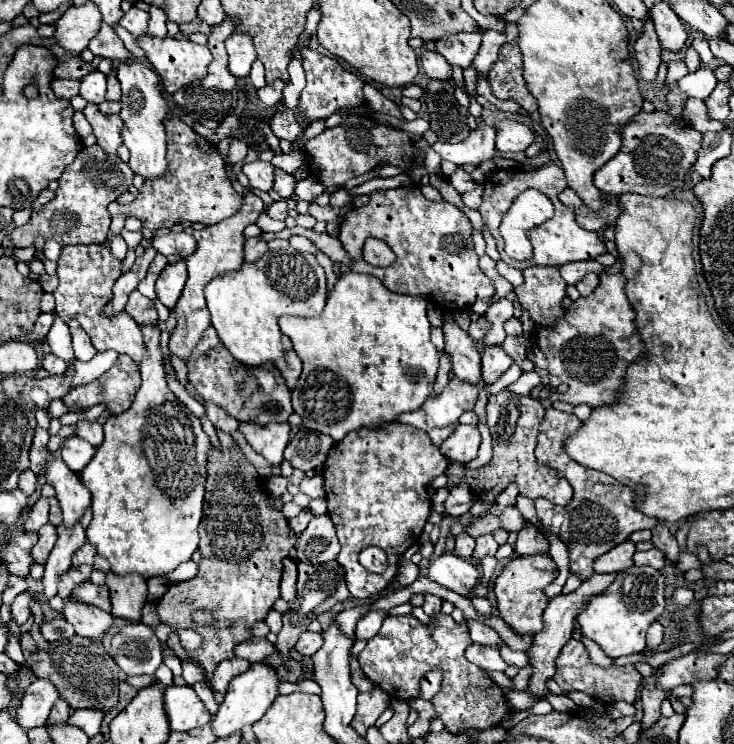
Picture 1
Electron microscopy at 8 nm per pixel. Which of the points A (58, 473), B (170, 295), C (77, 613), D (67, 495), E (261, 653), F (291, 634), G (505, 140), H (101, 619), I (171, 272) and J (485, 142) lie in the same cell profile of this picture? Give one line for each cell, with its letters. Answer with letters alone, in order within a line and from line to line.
A D
B I
C H
E
F
G
J

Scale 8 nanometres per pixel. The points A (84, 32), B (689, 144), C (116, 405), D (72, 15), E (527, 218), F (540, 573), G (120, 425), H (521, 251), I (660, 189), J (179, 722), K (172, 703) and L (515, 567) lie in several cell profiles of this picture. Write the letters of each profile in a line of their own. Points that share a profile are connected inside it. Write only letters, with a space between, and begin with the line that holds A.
A D
B I
C
E H
F L
G
J K

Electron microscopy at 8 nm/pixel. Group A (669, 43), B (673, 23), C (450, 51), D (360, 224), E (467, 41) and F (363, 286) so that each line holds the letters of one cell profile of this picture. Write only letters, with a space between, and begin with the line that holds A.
A B
C E
D
F

